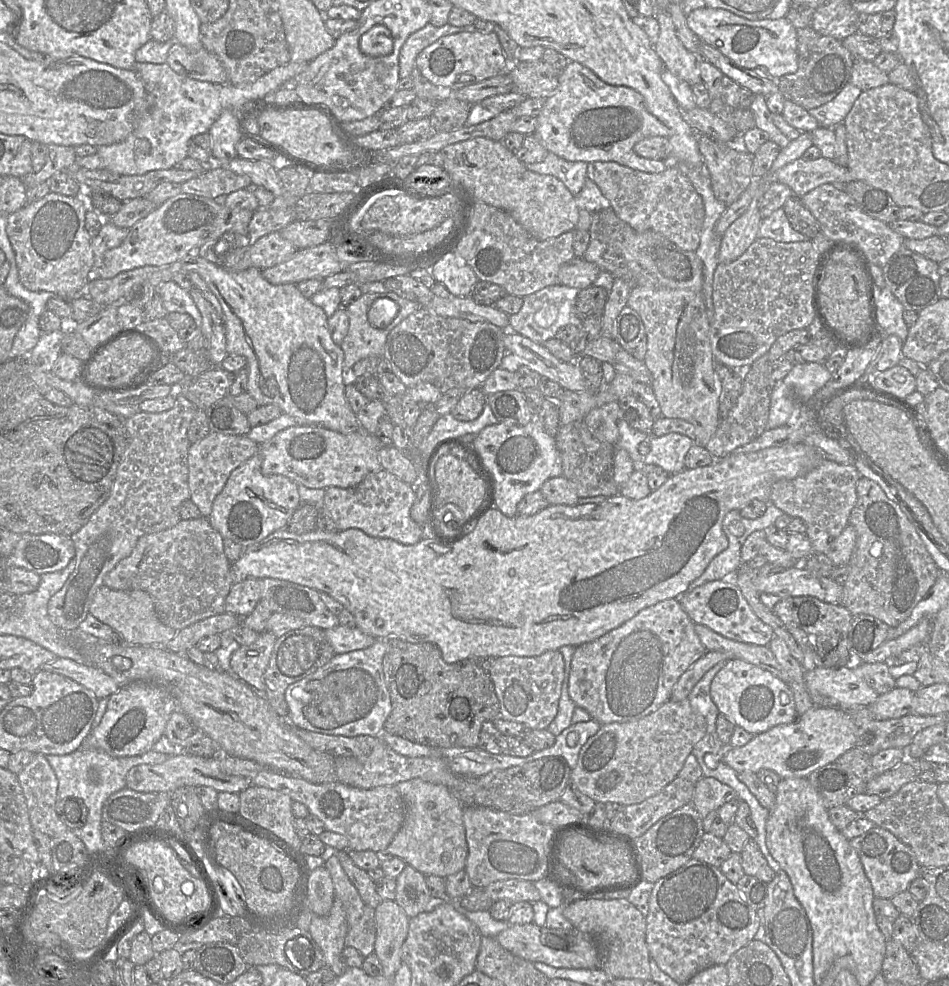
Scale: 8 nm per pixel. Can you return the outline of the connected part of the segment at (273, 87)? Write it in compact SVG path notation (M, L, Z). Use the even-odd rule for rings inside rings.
M290 61L274 68L252 83L233 85L190 79L176 73L167 63L136 62L131 70L138 74L145 89L153 98L153 106L145 116L139 119L136 127L123 141L97 147L103 169L120 175L143 175L154 170L173 168L188 157L189 141L199 134L208 132L224 109L236 111L238 114L246 102L263 96L272 96L285 83L298 78L308 64L307 61ZM139 139L149 141L151 147L148 154L135 150L135 142Z

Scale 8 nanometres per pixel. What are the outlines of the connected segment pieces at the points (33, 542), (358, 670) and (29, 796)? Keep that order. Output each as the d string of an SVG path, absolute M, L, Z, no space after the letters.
M25 533L3 562L7 567L20 567L42 575L62 570L75 554L70 536Z
M376 639L368 648L335 654L314 673L289 685L285 691L287 721L291 726L326 735L379 735L391 712L390 694L383 674L386 653L388 640Z
M34 754L31 762L18 774L33 829L49 837L62 835L68 827L56 812L58 779L43 754Z

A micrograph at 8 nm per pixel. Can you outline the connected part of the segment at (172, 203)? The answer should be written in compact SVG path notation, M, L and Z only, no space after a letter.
M181 193L166 200L129 228L124 241L104 253L101 266L96 269L96 277L110 279L139 267L172 264L226 232L246 236L253 214L248 209L230 209L207 197Z

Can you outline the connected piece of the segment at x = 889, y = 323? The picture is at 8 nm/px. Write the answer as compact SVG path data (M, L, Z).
M888 287L881 289L875 308L877 336L896 335L904 342L909 331L909 325L903 318L904 310L901 302Z

